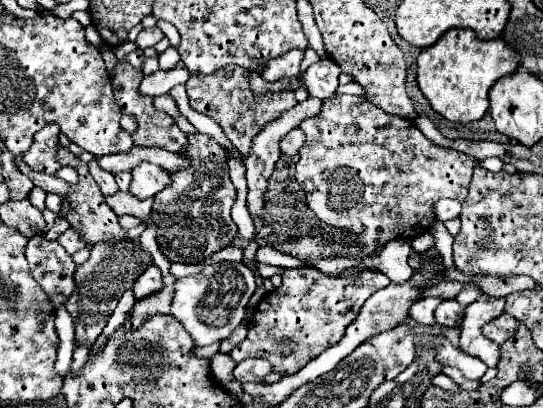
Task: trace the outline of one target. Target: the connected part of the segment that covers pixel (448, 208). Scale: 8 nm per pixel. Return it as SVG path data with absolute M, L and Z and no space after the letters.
M444 199L444 201L436 201L434 205L434 213L438 221L448 221L448 219L456 219L460 215L460 201L456 199Z

